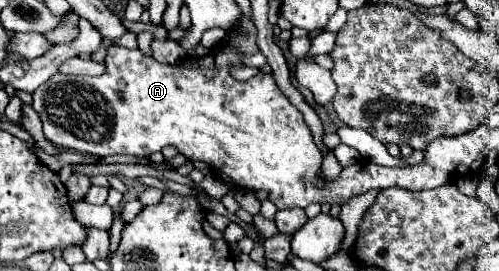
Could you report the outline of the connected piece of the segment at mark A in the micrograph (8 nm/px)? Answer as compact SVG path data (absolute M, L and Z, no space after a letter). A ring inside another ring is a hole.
M243 17L239 25L241 35L227 35L223 41L223 51L219 51L221 65L215 65L215 53L209 53L201 59L183 59L175 65L165 65L153 61L153 57L143 55L139 49L119 49L111 47L107 55L107 73L99 77L89 75L63 75L55 73L49 81L45 81L33 93L33 109L39 113L43 123L45 137L69 149L75 149L85 155L141 155L149 157L155 151L161 151L165 145L173 145L185 155L189 161L205 161L213 167L213 171L227 183L235 187L247 187L251 191L265 189L269 191L269 199L277 205L277 209L291 209L291 207L307 207L309 203L331 203L343 205L351 197L361 195L369 189L379 191L399 185L405 189L421 191L421 189L434 189L441 187L447 181L447 173L443 169L435 169L435 161L427 161L423 157L421 163L413 167L381 167L367 159L359 159L355 165L345 167L339 179L329 181L323 189L313 185L313 179L323 177L321 171L321 153L313 143L309 127L303 121L303 115L289 103L289 99L281 93L271 73L257 73L249 81L237 81L231 77L231 65L241 65L243 53L257 53L255 25Z

